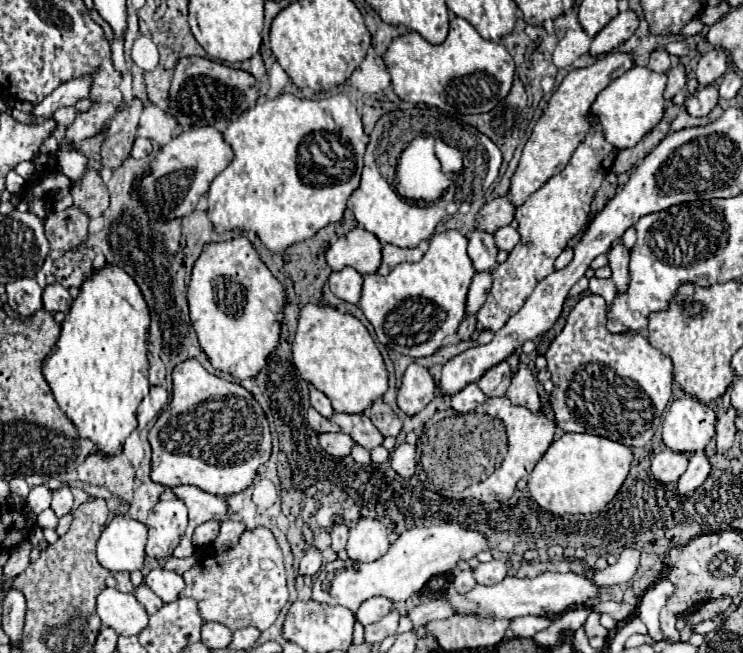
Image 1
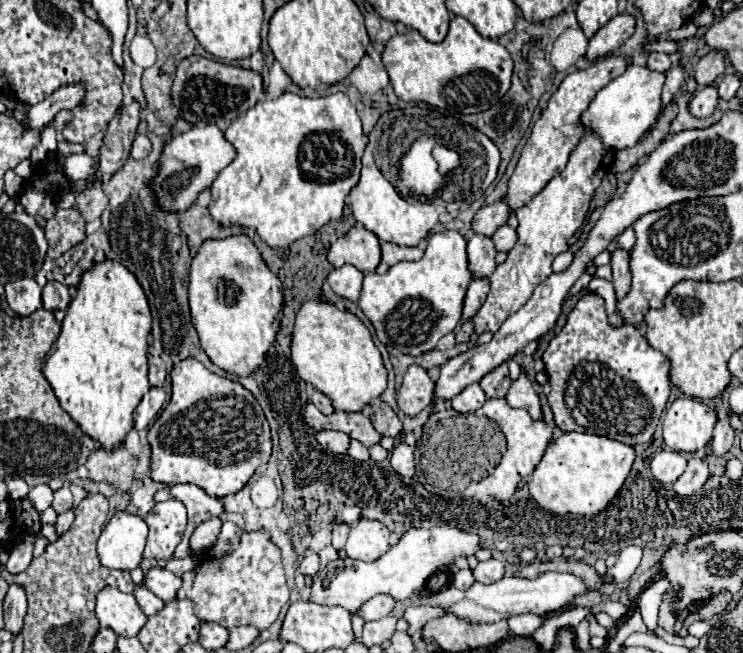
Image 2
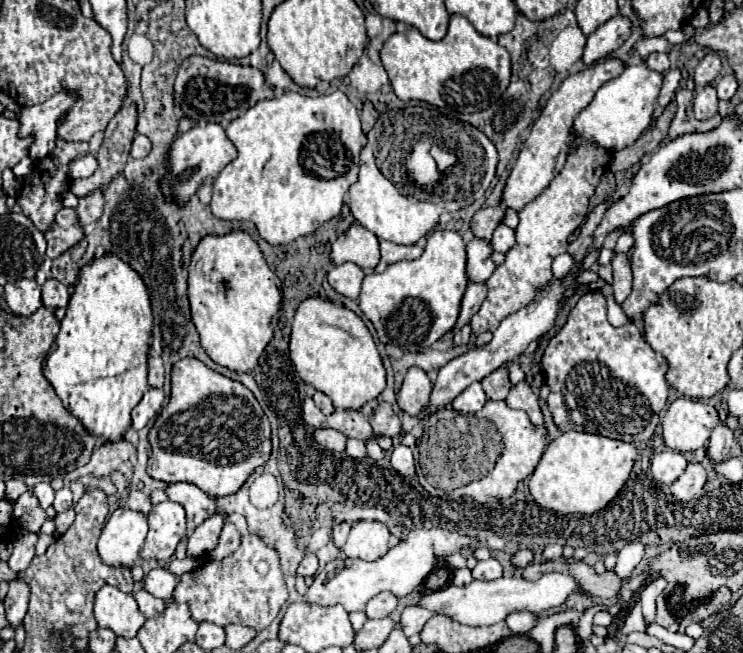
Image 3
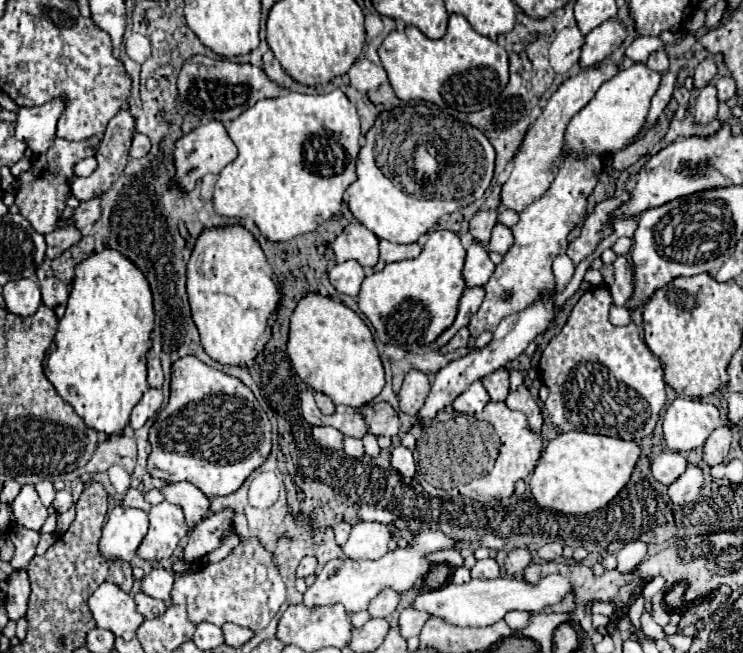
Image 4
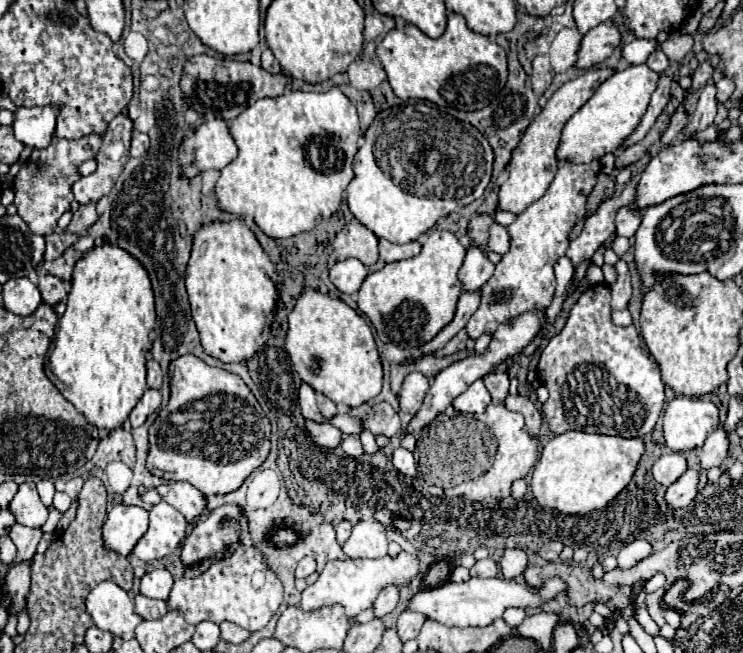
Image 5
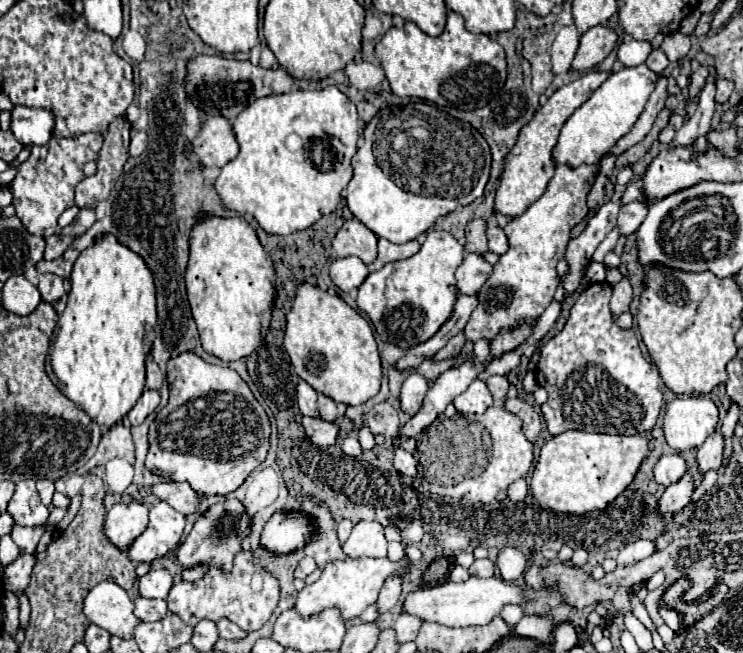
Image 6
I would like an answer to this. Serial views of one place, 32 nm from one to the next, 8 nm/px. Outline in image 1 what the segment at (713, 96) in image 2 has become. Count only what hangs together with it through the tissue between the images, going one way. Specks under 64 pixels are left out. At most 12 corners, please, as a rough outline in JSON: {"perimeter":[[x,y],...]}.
{"perimeter":[[714,84],[684,100],[690,116],[706,116],[718,104]]}

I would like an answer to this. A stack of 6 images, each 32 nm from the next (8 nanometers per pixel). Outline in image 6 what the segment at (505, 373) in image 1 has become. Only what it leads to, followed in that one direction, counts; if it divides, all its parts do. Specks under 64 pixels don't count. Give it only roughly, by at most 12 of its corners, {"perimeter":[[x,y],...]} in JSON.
{"perimeter":[[490,376],[486,386],[496,404],[502,404],[508,394],[506,376]]}

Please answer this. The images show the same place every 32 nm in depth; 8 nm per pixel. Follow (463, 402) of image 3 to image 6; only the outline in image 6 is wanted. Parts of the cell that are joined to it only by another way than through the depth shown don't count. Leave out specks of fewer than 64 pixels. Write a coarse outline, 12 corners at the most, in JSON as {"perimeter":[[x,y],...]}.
{"perimeter":[[482,380],[454,398],[460,414],[482,414],[492,394]]}

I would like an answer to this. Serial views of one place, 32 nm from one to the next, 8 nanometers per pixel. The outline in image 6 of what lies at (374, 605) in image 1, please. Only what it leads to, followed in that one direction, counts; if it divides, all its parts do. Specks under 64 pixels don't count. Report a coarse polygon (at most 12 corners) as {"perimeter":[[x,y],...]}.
{"perimeter":[[388,580],[376,600],[378,614],[396,606],[402,586],[400,580]]}

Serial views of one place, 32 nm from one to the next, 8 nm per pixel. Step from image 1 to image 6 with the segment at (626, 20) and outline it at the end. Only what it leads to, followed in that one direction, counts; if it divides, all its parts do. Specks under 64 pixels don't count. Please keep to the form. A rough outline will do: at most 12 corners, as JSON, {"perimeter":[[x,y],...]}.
{"perimeter":[[608,24],[580,38],[572,70],[586,72],[614,50],[618,34]]}

